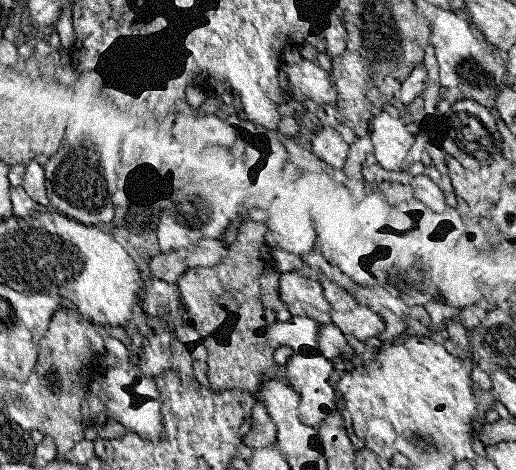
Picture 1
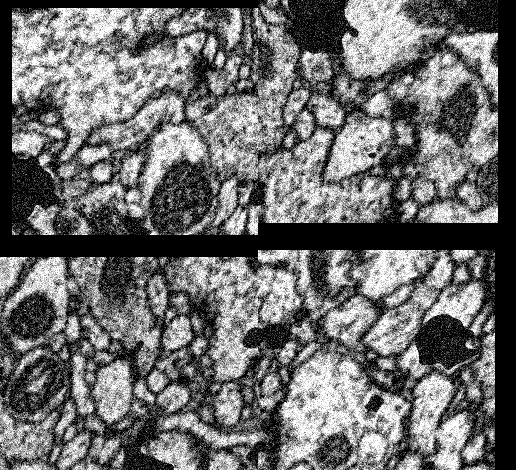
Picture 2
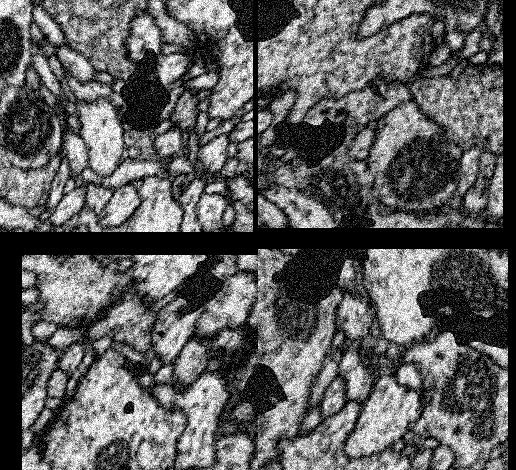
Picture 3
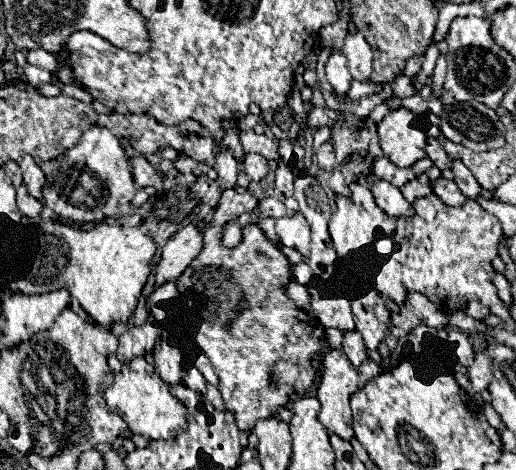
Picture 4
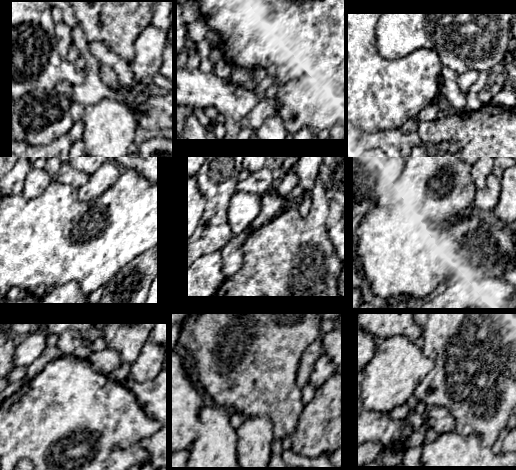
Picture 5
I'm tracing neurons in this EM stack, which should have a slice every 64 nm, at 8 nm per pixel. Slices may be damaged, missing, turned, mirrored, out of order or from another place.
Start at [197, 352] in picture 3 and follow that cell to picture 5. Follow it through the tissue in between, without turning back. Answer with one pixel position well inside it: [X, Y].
[149, 360]

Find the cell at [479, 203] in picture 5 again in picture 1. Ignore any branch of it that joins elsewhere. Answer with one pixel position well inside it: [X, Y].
[22, 205]

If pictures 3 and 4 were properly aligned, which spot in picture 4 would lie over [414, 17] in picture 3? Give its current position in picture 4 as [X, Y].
[87, 34]

